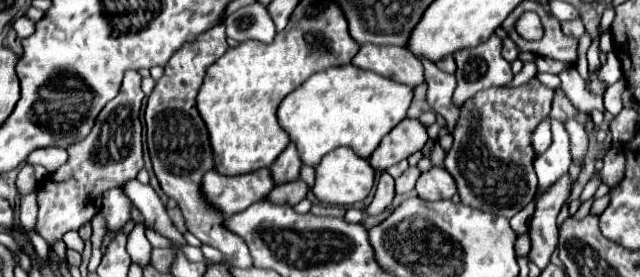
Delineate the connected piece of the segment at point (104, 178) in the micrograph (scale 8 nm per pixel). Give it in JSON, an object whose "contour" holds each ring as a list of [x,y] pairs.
{"contour":[[[127,71],[119,95],[101,109],[91,133],[83,141],[69,145],[65,149],[69,155],[67,163],[47,175],[47,179],[43,179],[39,185],[35,233],[47,241],[49,251],[53,251],[53,243],[59,241],[69,229],[79,229],[81,225],[93,221],[93,217],[101,211],[103,193],[107,189],[125,185],[143,169],[139,121],[143,97],[145,93],[141,91],[141,75],[137,71]]]}

